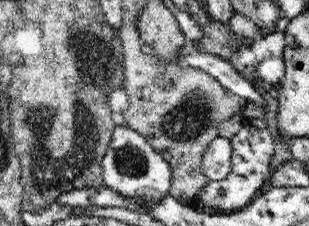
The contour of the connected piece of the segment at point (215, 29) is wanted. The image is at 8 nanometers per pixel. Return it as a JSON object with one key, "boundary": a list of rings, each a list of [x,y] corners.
{"boundary":[[[217,20],[199,27],[202,30],[202,40],[198,42],[198,47],[204,48],[206,53],[216,54],[229,61],[233,53],[239,49],[240,42],[227,24]]]}

